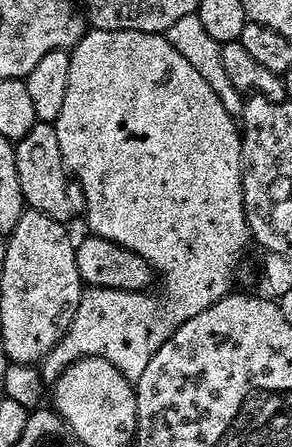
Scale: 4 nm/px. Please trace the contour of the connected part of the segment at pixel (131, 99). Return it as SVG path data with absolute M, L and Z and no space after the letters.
M89 29L80 38L80 41L70 50L70 80L66 80L66 100L62 104L62 112L58 112L54 123L58 132L58 148L62 148L62 160L71 177L80 181L80 190L84 193L84 214L88 217L88 226L93 235L105 238L114 244L124 246L134 251L142 260L148 262L153 271L163 274L162 284L158 292L162 298L152 306L152 300L144 298L130 298L126 304L122 304L124 314L114 312L112 322L106 324L86 324L86 314L75 316L69 324L66 332L60 338L58 344L50 350L39 365L39 371L45 383L53 383L57 376L69 366L83 357L100 358L118 368L129 381L140 379L143 369L149 364L150 359L157 349L169 339L190 316L198 316L198 312L206 312L210 304L224 298L233 289L232 277L244 258L244 249L250 241L248 226L242 226L242 212L230 212L230 188L242 188L242 172L240 171L240 132L237 119L232 118L226 108L218 101L218 96L206 84L205 78L182 57L182 52L170 44L163 33L151 34L150 32L138 32L137 30L93 30Z

